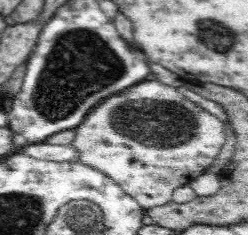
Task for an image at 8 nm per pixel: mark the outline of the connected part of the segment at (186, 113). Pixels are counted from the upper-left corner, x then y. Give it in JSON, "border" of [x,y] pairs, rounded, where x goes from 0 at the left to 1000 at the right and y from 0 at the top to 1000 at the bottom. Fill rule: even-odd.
{"border":[[[609,332],[585,336],[577,349],[552,353],[472,400],[452,400],[407,438],[367,460],[359,481],[339,498],[335,519],[302,545],[298,557],[302,587],[290,591],[278,621],[286,621],[290,643],[302,643],[302,681],[327,698],[343,698],[355,715],[375,715],[383,728],[415,736],[435,762],[456,766],[456,774],[464,774],[484,804],[496,804],[496,817],[512,821],[512,834],[528,838],[532,851],[540,851],[581,898],[690,864],[698,813],[706,813],[714,796],[754,787],[754,779],[766,783],[790,753],[831,736],[827,719],[835,719],[835,711],[859,694],[859,677],[883,660],[891,626],[907,617],[911,596],[907,523],[891,519],[871,494],[847,485],[835,468],[806,460],[786,438],[762,430],[762,421],[734,413],[710,387],[706,370]]]}

